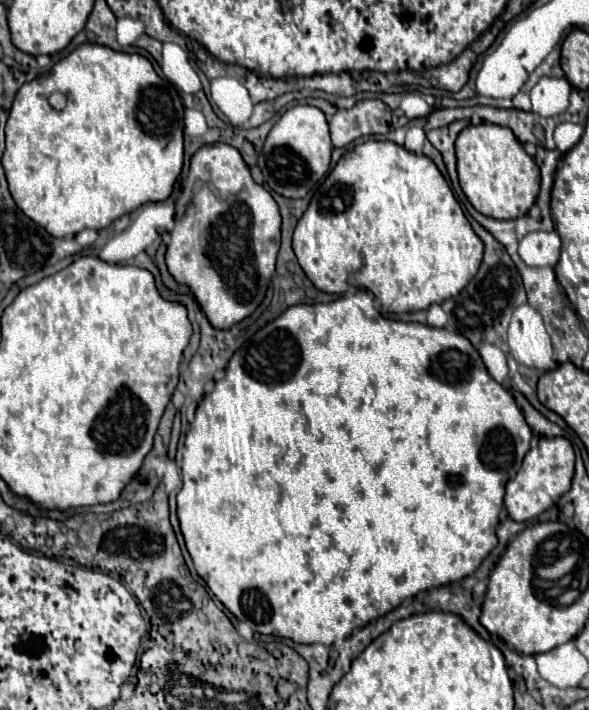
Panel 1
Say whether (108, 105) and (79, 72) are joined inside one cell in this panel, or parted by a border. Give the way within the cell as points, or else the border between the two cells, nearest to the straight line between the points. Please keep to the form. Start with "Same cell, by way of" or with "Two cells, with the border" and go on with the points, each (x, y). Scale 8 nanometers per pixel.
Same cell, by way of (90, 97)

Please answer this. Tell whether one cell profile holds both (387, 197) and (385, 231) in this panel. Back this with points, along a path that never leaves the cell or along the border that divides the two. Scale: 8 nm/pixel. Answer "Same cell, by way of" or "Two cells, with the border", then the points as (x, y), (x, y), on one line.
Same cell, by way of (386, 214)

